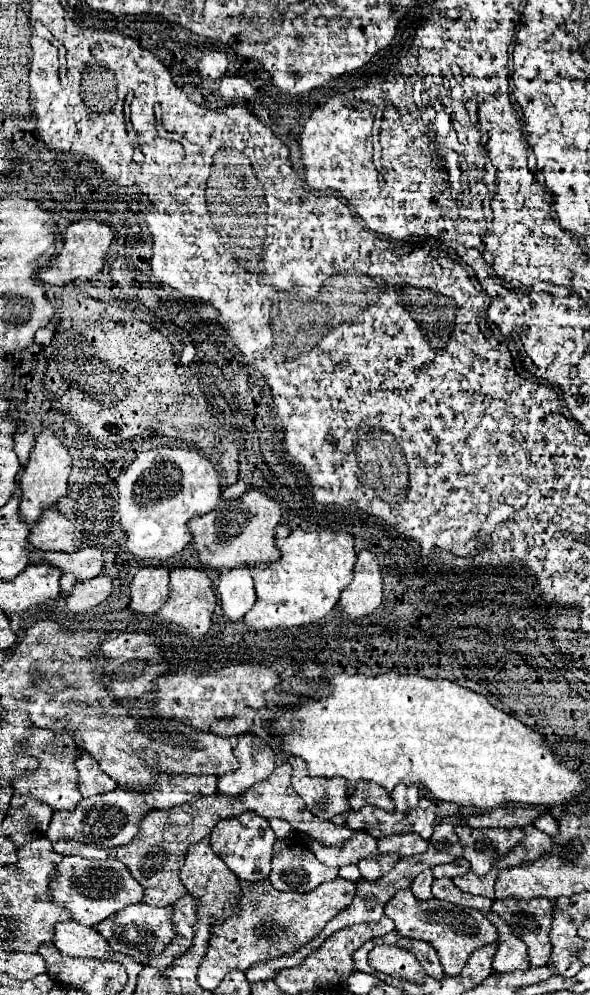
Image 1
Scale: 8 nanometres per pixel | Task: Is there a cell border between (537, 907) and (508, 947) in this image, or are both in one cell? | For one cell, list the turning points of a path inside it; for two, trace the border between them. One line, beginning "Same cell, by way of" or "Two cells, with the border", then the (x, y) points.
Two cells, with the border (497, 916), (500, 916), (500, 919), (503, 919), (508, 924), (508, 927), (512, 928), (518, 939), (521, 939), (524, 945), (527, 945), (528, 967)

